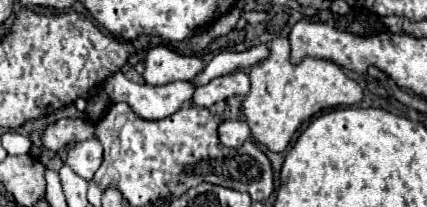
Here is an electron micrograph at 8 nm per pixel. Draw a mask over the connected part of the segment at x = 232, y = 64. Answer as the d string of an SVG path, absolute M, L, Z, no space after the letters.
M258 44L258 46L252 46L244 52L220 52L210 60L210 64L192 82L196 86L202 86L218 76L232 74L232 72L244 70L244 68L252 68L254 64L266 60L268 54L270 54L268 44Z

